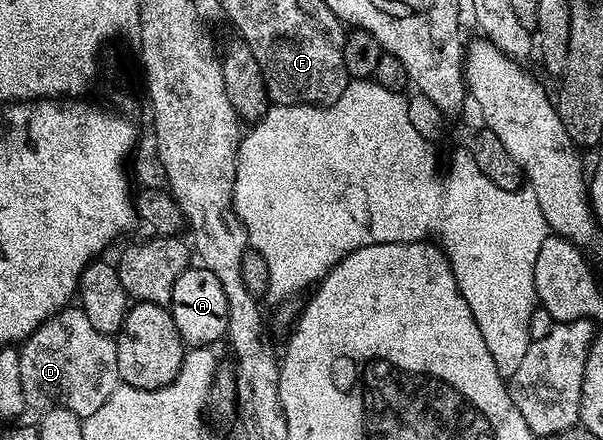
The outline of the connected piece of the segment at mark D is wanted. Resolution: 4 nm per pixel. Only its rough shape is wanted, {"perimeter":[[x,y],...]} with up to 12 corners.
{"perimeter":[[68,305],[18,352],[23,402],[97,413],[115,339]]}

